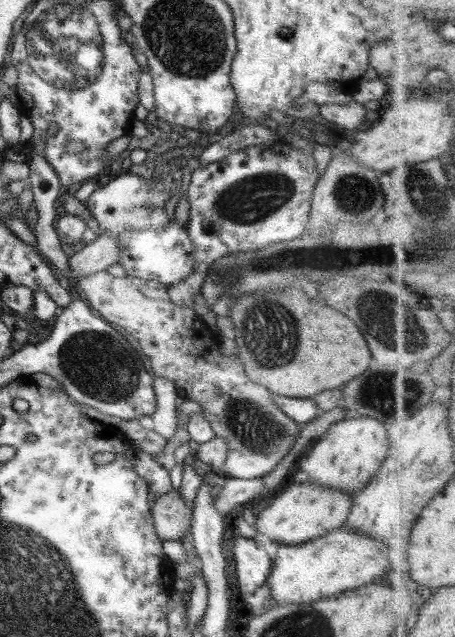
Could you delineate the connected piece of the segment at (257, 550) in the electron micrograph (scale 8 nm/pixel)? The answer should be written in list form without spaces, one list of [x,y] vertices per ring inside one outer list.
[[[242,536],[235,537],[232,555],[239,592],[253,593],[257,587],[264,585],[272,560],[261,543]]]

